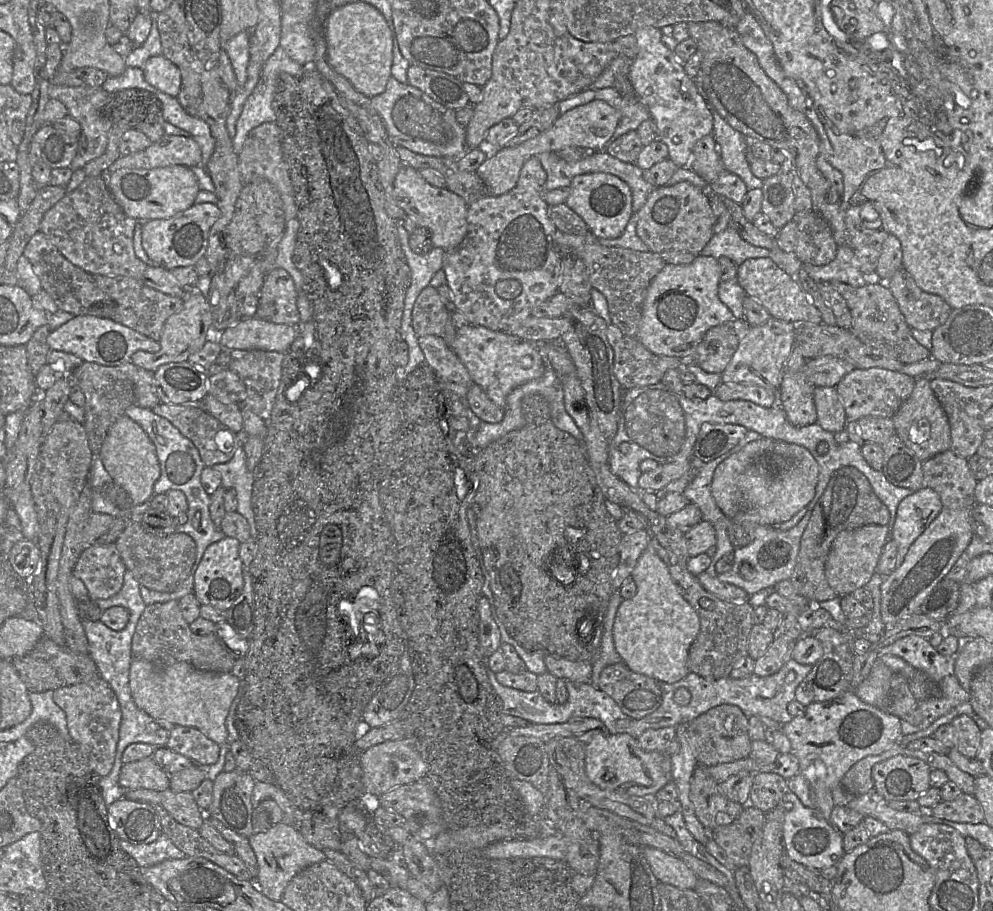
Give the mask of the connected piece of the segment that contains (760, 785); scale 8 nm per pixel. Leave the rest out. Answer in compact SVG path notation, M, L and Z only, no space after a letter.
M757 772L752 780L749 804L762 812L781 806L784 795L790 791L787 780L776 773Z

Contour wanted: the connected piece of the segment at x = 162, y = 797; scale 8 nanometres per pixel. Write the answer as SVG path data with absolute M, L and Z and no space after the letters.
M138 788L127 789L124 798L162 806L178 823L196 830L200 829L206 815L206 811L199 808L191 792L176 792L171 788L165 791Z

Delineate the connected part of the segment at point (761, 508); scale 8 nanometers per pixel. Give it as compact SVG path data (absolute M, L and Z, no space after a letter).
M762 437L722 461L715 469L711 492L719 509L733 518L744 510L757 510L761 525L779 526L806 507L815 495L819 466L805 447Z

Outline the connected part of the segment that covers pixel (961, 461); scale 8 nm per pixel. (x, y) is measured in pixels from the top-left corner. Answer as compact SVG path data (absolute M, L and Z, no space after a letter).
M949 449L924 461L922 472L924 487L935 490L944 507L969 510L972 513L977 504L975 500L977 480L973 476L967 459L956 455Z

